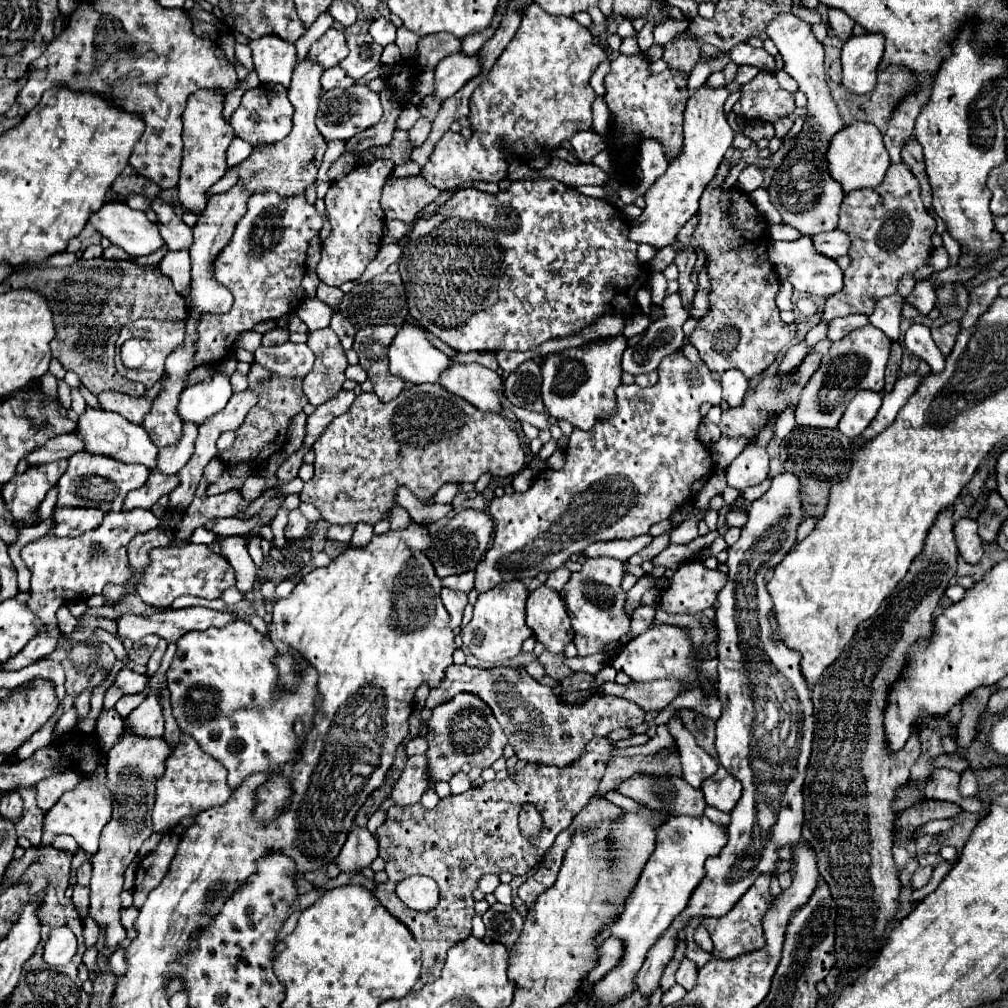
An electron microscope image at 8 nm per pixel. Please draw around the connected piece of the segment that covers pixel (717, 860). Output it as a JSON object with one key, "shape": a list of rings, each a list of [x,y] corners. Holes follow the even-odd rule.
{"shape":[[[781,473],[771,479],[769,491],[749,505],[749,521],[741,529],[739,541],[729,547],[729,579],[725,587],[717,595],[715,603],[715,627],[717,627],[717,659],[719,659],[719,699],[723,703],[723,713],[717,719],[717,753],[719,763],[743,783],[743,797],[731,811],[729,843],[717,857],[707,859],[707,875],[703,883],[693,891],[687,907],[673,919],[671,927],[655,941],[655,945],[647,951],[645,963],[635,977],[635,983],[647,999],[659,985],[659,977],[665,965],[673,959],[673,951],[677,945],[677,933],[687,927],[687,921],[695,915],[699,917],[723,917],[739,897],[755,883],[761,873],[775,873],[779,861],[779,849],[787,843],[799,843],[801,827],[803,827],[803,781],[805,767],[811,757],[811,739],[813,739],[813,707],[811,707],[811,689],[803,681],[799,671],[801,655],[793,649],[783,647],[783,643],[771,643],[771,597],[765,589],[765,573],[781,563],[781,559],[795,545],[795,531],[801,521],[801,503],[799,503],[799,479],[793,473]],[[761,807],[769,807],[773,823],[769,827],[761,825]]]}

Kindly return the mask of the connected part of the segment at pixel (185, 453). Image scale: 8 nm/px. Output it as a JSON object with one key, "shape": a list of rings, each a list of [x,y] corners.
{"shape":[[[191,421],[183,423],[183,435],[181,439],[171,445],[171,447],[163,447],[159,449],[159,465],[157,469],[167,473],[167,475],[175,475],[179,473],[179,469],[191,459],[193,455],[193,443],[197,437],[197,425]]]}

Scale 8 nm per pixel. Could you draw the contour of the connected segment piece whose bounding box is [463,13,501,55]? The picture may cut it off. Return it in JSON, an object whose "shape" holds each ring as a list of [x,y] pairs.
{"shape":[[[495,13],[493,21],[491,21],[491,25],[483,29],[483,31],[479,31],[479,33],[467,35],[467,37],[463,39],[463,53],[465,53],[465,55],[475,55],[475,53],[479,53],[479,49],[483,47],[483,43],[493,37],[500,25],[500,22],[501,15],[499,13]]]}

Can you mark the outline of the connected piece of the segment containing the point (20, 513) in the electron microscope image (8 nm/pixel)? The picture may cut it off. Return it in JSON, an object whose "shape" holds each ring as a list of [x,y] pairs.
{"shape":[[[67,461],[43,463],[29,467],[25,473],[15,475],[3,489],[1,497],[5,509],[13,515],[13,523],[19,527],[33,527],[39,523],[39,505],[47,491],[53,489],[59,477],[65,473]]]}

